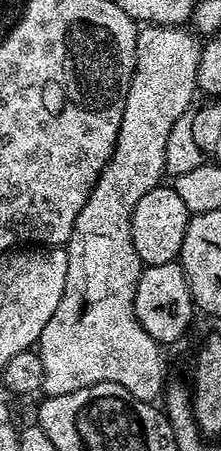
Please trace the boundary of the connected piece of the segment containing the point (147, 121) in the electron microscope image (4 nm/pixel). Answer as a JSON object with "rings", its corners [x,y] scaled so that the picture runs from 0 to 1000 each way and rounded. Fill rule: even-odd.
{"rings":[[[656,53],[624,69],[620,135],[593,173],[593,191],[575,200],[575,226],[557,235],[557,271],[538,279],[520,333],[502,341],[484,368],[466,368],[376,466],[357,466],[357,483],[339,483],[330,517],[303,543],[303,634],[285,634],[285,661],[267,661],[267,678],[249,678],[249,696],[231,696],[231,714],[213,714],[213,723],[195,723],[195,741],[176,756],[176,787],[195,803],[195,869],[204,878],[321,874],[376,856],[430,856],[430,847],[520,847],[538,856],[557,856],[557,865],[611,874],[611,882],[692,891],[706,889],[706,878],[715,885],[733,876],[738,863],[751,858],[747,807],[729,800],[733,765],[710,763],[701,749],[683,749],[683,741],[665,741],[665,732],[647,732],[647,723],[629,723],[629,705],[611,705],[611,634],[629,634],[647,588],[629,563],[611,563],[611,537],[593,537],[593,492],[584,486],[611,466],[611,448],[629,448],[629,439],[647,439],[647,430],[665,430],[665,421],[715,415],[733,406],[729,390],[751,388],[747,335],[756,333],[756,304],[774,299],[774,279],[792,279],[792,271],[810,271],[810,262],[846,255],[860,246],[855,228],[869,226],[873,211],[896,211],[891,155],[910,126],[914,91],[887,89],[887,84],[896,86],[851,60],[778,53]]]}

